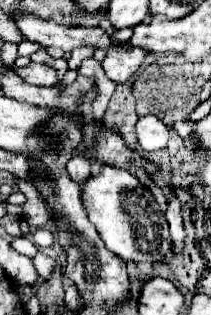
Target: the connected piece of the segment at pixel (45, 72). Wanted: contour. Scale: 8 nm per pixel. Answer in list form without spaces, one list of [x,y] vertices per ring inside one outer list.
[[[30,63],[28,67],[16,67],[16,73],[28,81],[30,85],[38,85],[38,87],[48,87],[48,85],[56,85],[56,79],[58,79],[58,73],[56,69],[52,69],[50,65],[36,65],[36,63]]]

